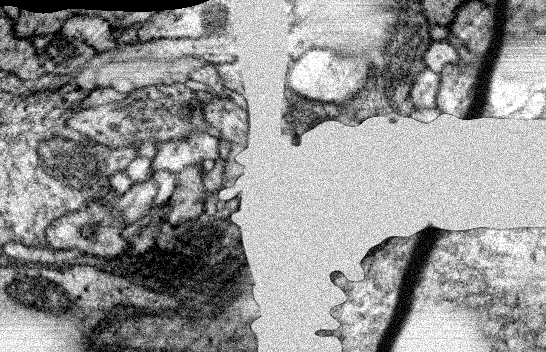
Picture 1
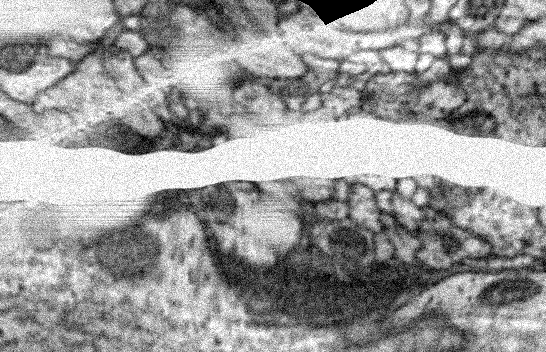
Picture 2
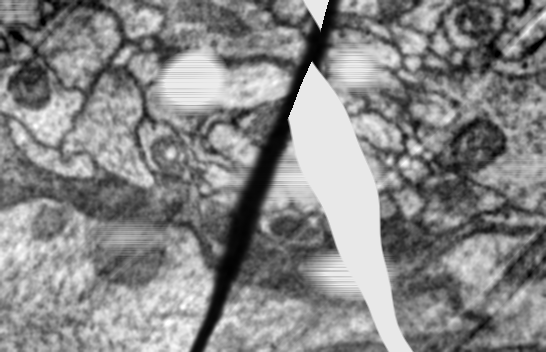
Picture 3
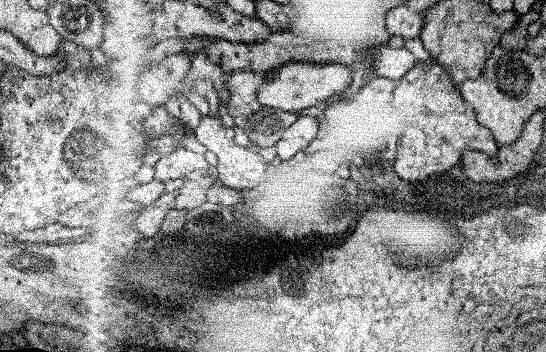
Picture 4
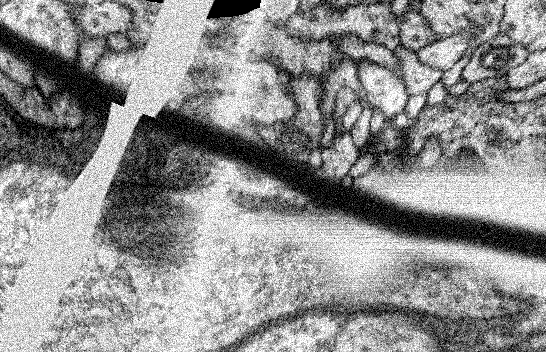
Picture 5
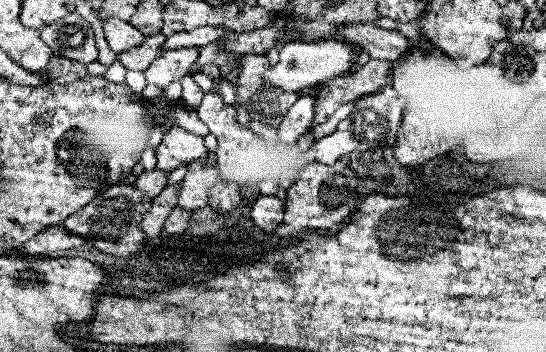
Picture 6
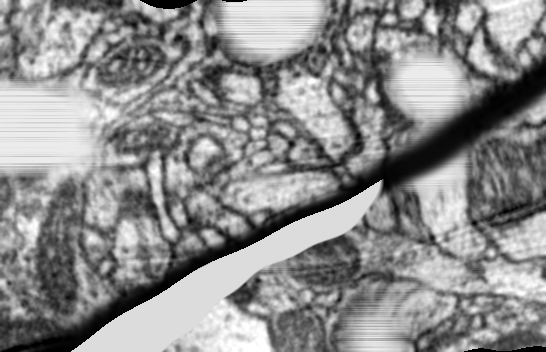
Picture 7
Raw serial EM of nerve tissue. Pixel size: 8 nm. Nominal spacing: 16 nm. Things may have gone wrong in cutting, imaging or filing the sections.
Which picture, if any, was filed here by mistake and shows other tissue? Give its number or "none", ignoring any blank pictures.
7

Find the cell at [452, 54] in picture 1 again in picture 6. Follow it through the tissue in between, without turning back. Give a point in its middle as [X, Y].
[381, 45]

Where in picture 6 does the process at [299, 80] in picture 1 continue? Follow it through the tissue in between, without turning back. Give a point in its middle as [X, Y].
[300, 65]

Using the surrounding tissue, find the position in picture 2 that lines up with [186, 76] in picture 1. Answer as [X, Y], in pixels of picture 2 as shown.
[369, 68]

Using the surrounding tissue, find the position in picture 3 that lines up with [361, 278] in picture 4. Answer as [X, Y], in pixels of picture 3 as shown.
[180, 296]

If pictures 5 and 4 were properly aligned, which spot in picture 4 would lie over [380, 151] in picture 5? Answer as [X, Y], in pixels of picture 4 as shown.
[171, 134]

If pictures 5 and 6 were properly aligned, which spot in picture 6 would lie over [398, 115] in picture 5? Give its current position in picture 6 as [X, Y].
[152, 87]

